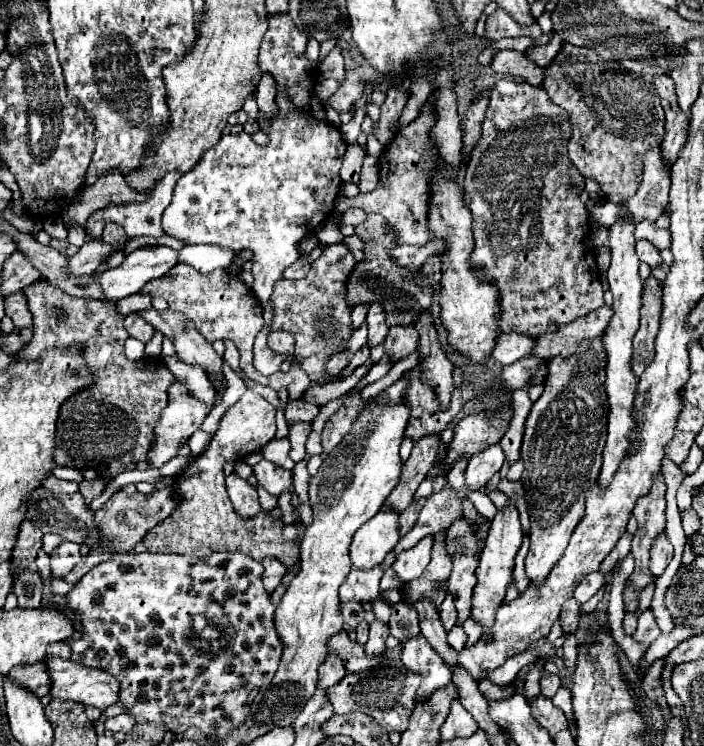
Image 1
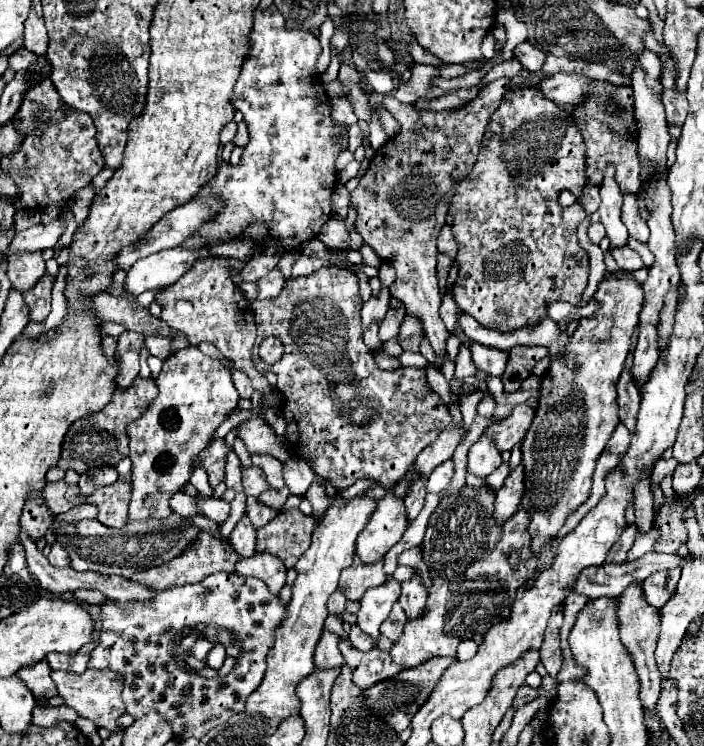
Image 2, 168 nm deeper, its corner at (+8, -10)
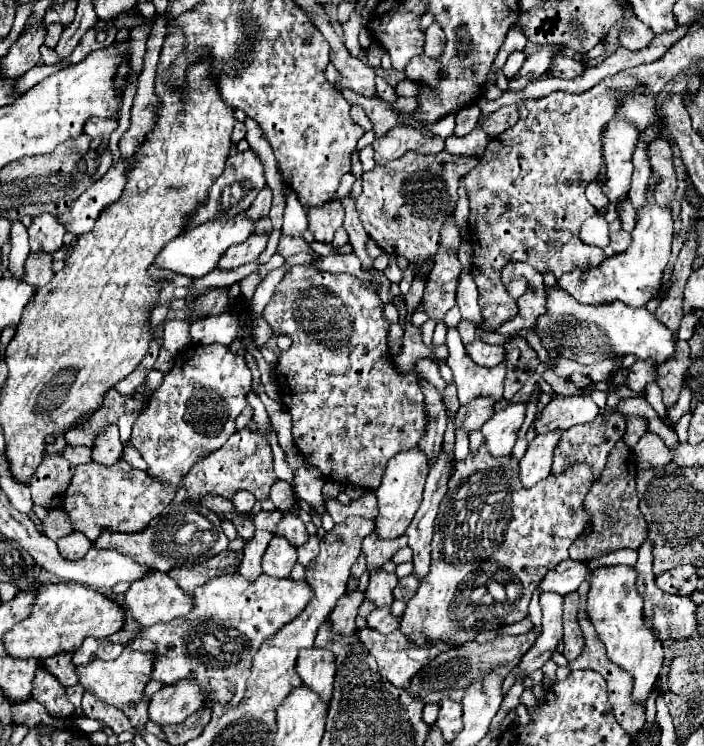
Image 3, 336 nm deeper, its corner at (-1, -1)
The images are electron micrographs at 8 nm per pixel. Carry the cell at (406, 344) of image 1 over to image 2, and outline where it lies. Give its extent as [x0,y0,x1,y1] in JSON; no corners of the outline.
[398,313,424,351]

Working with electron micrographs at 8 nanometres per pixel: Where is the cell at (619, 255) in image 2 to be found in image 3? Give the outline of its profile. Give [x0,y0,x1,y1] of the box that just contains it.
[611,230,631,252]

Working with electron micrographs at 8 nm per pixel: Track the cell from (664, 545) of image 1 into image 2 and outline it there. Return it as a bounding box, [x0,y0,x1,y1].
[642,567,682,609]

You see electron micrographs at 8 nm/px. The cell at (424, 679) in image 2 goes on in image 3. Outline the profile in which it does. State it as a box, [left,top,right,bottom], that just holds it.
[405,589,542,704]

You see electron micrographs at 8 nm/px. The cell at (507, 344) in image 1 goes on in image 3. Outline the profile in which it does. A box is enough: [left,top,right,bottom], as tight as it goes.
[467,340,503,366]

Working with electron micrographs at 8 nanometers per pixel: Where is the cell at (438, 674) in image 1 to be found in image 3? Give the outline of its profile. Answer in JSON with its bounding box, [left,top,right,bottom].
[399,446,593,646]

